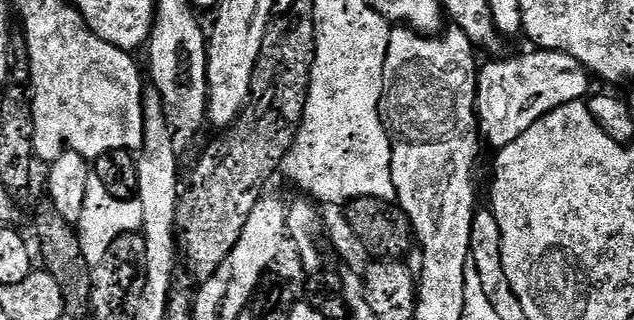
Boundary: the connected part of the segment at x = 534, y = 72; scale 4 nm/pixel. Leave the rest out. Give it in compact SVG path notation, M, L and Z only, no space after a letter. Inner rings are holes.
M533 49L533 54L504 58L479 67L476 75L476 121L485 143L499 148L518 140L530 124L562 104L579 102L589 93L590 75L574 56L557 50Z

